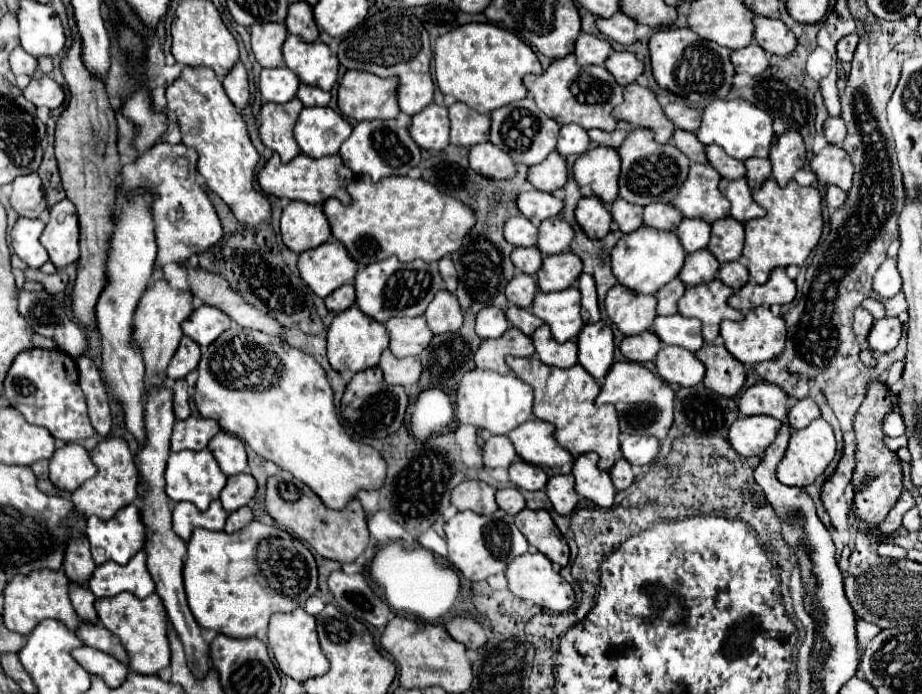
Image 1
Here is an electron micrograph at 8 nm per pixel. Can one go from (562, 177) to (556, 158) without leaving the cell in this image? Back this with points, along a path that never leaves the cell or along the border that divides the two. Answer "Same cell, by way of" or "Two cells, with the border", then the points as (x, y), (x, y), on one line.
Same cell, by way of (559, 168)

